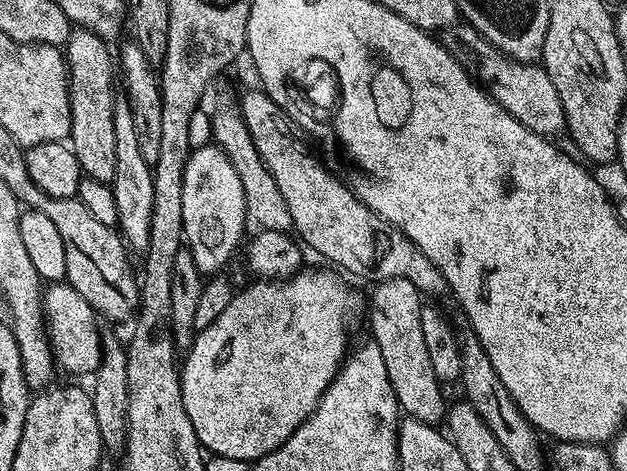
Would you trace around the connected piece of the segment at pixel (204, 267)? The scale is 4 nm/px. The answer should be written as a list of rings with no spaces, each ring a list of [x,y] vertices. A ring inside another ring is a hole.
[[[215,144],[192,150],[182,176],[183,241],[194,256],[194,264],[198,266],[201,274],[216,276],[223,271],[220,269],[231,260],[232,253],[239,244],[241,247],[245,237],[244,222],[248,221],[242,180],[238,180],[238,172],[234,172],[230,156],[226,156],[221,146]]]

